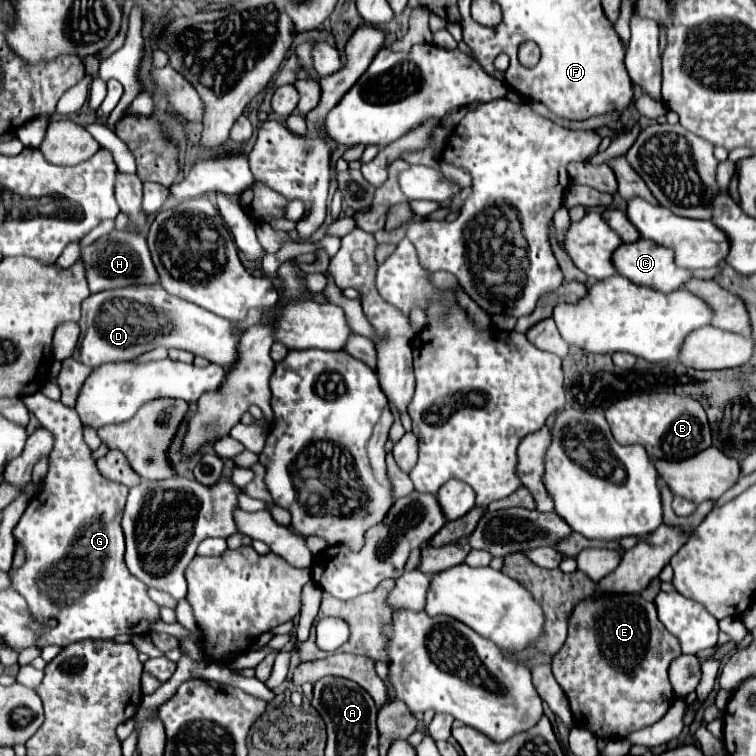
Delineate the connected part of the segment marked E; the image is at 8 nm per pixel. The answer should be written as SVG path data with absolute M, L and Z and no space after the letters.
M633 593L633 595L601 595L597 599L593 597L585 597L581 603L575 605L571 617L569 617L569 635L567 635L567 641L565 645L555 653L553 657L553 675L557 679L557 683L563 687L567 699L569 699L569 705L571 705L571 713L573 713L573 723L577 727L583 727L583 729L589 729L595 733L595 737L601 737L601 739L623 739L627 735L631 735L633 731L639 731L639 729L645 729L649 725L653 725L655 721L659 721L667 709L673 705L673 687L669 683L669 675L667 675L667 669L669 669L669 663L681 653L681 647L679 647L679 641L663 627L663 623L657 619L657 611L655 611L655 605L645 601L639 593Z

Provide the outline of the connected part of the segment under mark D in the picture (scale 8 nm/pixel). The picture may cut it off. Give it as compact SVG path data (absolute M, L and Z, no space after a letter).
M123 287L89 295L81 305L81 339L73 359L87 367L97 367L107 361L135 359L155 347L183 349L205 357L221 367L231 367L237 357L241 331L231 321L217 317L193 303L171 297L165 289L155 287Z

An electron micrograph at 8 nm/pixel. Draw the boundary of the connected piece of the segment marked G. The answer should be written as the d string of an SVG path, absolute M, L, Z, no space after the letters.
M33 393L23 399L27 409L35 413L39 423L49 429L55 437L55 447L49 455L49 471L39 487L39 491L31 497L23 517L13 529L17 541L23 543L27 551L27 561L17 571L11 569L11 587L25 597L31 615L37 621L55 619L57 625L43 633L43 645L59 645L65 647L69 643L93 637L115 637L119 633L139 635L149 633L151 625L159 621L159 605L151 601L147 595L147 585L143 585L137 577L133 577L125 565L125 537L121 529L121 515L125 511L129 487L117 481L105 479L93 459L93 451L85 445L79 415L75 409L51 401L43 393Z

